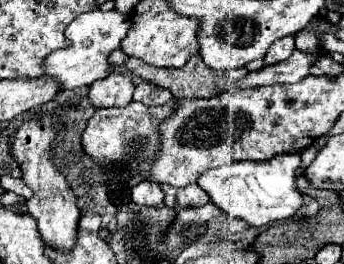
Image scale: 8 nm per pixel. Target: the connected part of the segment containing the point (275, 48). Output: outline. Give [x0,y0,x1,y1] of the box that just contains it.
[265,37,295,65]

